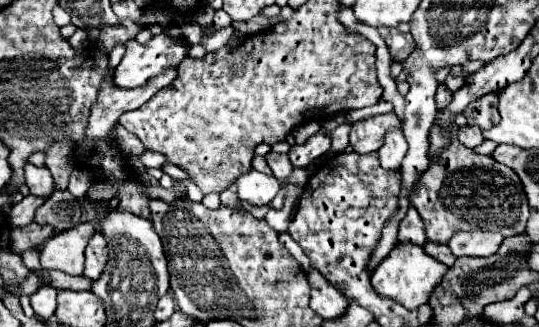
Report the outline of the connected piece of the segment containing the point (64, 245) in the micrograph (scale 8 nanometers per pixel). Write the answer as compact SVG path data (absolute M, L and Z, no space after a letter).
M85 222L77 224L71 230L59 232L49 242L43 244L41 254L41 268L43 270L59 270L69 276L81 276L85 256L83 250L89 242L89 238L95 234L95 228Z

